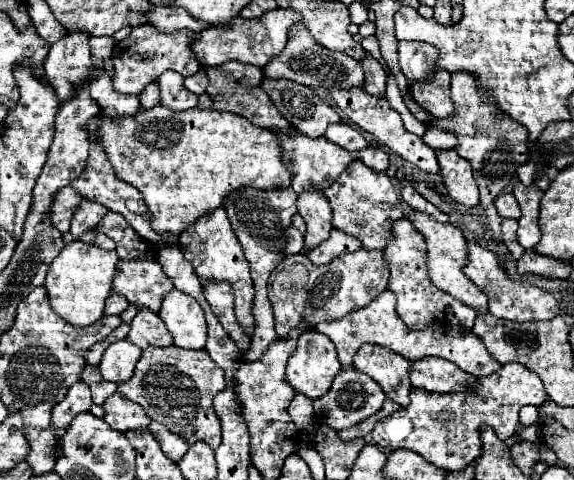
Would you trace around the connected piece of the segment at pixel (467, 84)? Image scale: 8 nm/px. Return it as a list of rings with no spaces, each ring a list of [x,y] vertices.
[[[467,72],[451,74],[449,92],[451,92],[455,112],[447,118],[433,116],[429,120],[429,124],[439,130],[447,130],[447,132],[455,134],[457,154],[471,162],[475,182],[481,192],[481,206],[483,206],[489,226],[493,230],[493,238],[497,242],[501,242],[501,220],[503,218],[495,210],[493,202],[495,202],[495,196],[499,196],[501,190],[515,178],[515,170],[519,168],[519,164],[527,162],[527,130],[521,124],[517,124],[515,120],[511,120],[509,116],[503,116],[503,112],[499,112],[491,104],[489,98],[483,100],[483,96],[479,96],[479,92],[475,92],[475,78],[467,76]]]

